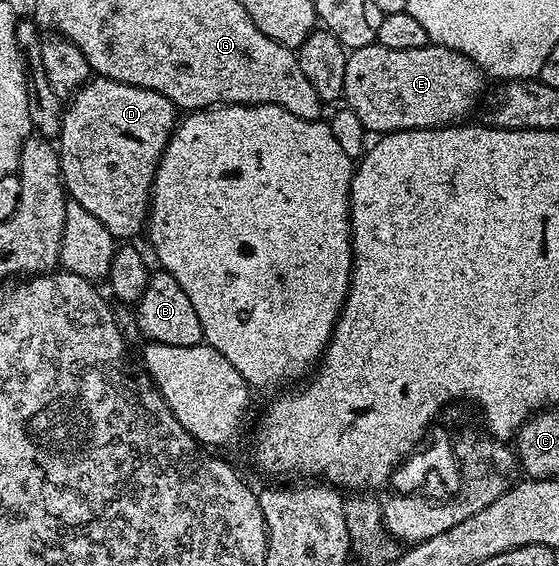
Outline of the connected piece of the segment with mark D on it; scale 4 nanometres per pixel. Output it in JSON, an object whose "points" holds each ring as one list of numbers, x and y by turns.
{"points":[[102,77,88,79,64,106,57,140,63,186,74,203,105,225,115,241,131,241,134,235,144,234,155,170,176,126,177,108,169,97,161,97,161,93,153,93,153,89,125,85]]}

